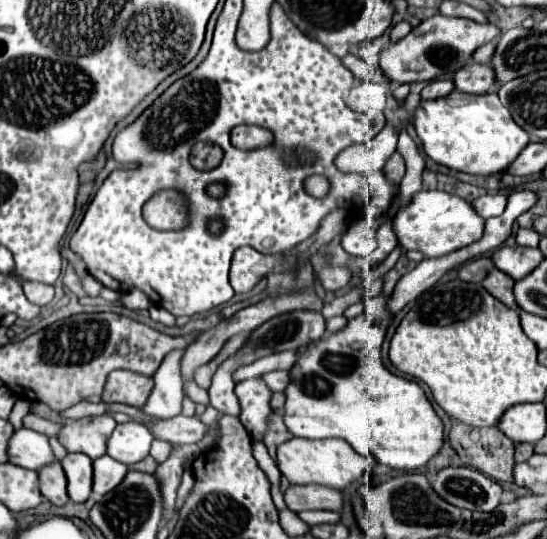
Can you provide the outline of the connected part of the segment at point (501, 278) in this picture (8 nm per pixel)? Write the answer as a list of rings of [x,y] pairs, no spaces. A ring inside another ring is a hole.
[[[494,269],[494,271],[490,271],[490,275],[484,279],[482,285],[484,285],[486,291],[490,291],[496,299],[500,299],[504,305],[508,305],[508,307],[512,307],[512,309],[518,311],[518,305],[516,305],[516,299],[514,299],[514,291],[512,291],[514,283],[516,283],[516,281],[510,279],[510,275],[506,275],[506,273]]]

